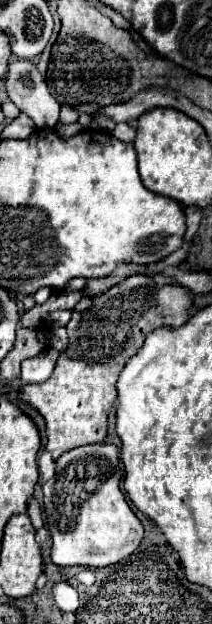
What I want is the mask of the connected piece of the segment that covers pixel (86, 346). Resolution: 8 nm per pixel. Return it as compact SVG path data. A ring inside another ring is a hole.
M132 275L124 283L114 285L104 295L96 297L88 311L72 313L66 325L70 345L60 353L54 373L44 383L24 385L20 393L22 401L28 401L44 415L48 433L46 449L54 459L74 447L102 443L106 439L108 413L118 399L116 381L126 361L142 349L144 339L152 329L184 325L190 319L192 307L194 303L188 287L160 287L146 275Z

